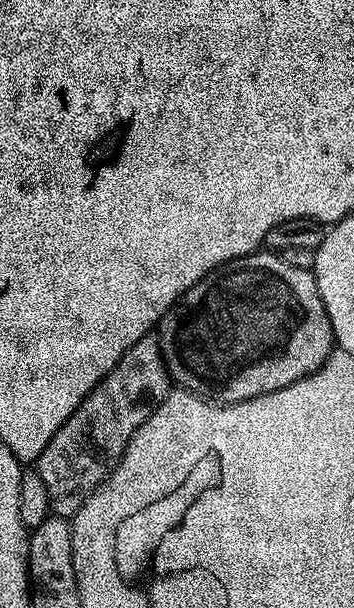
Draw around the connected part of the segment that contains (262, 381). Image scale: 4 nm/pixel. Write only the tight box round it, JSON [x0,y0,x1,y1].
[156,253,336,403]

